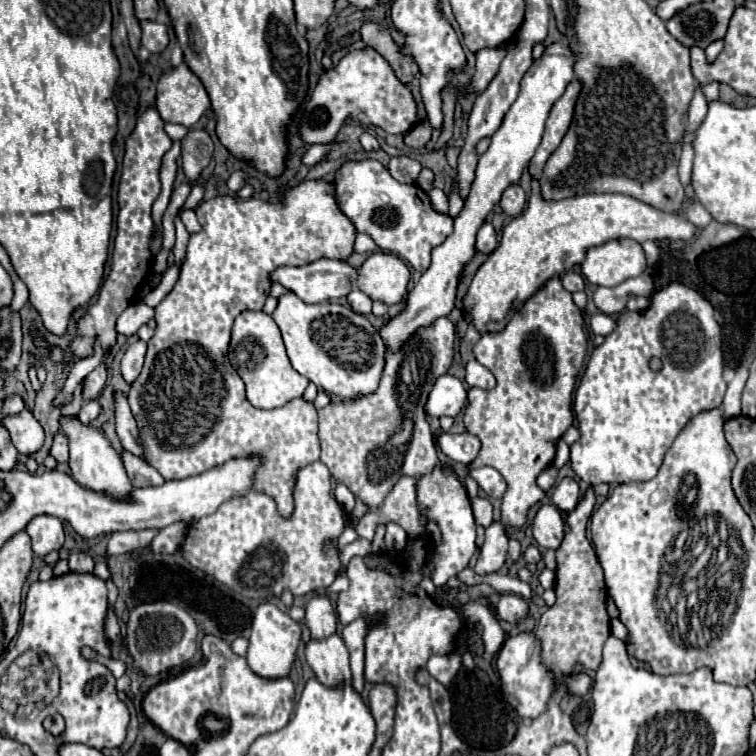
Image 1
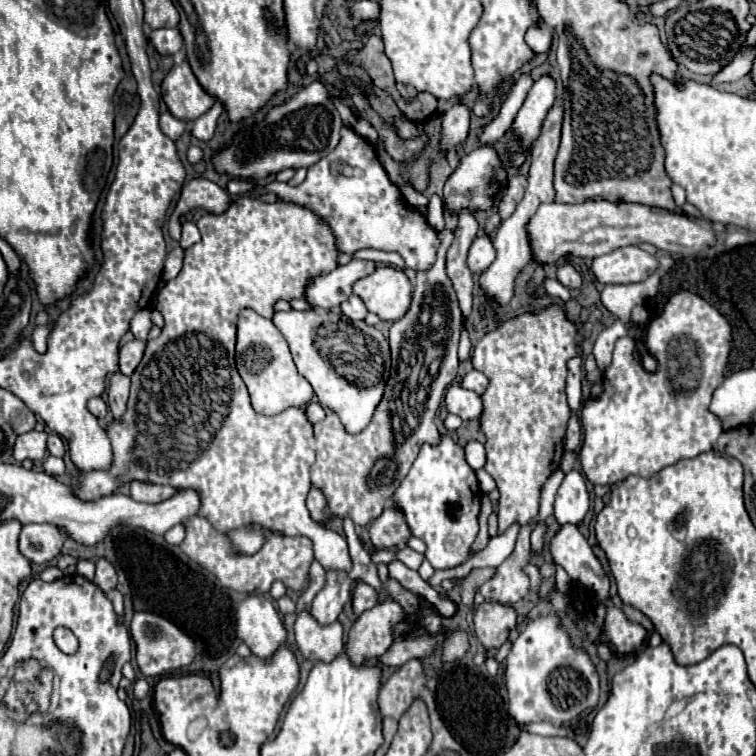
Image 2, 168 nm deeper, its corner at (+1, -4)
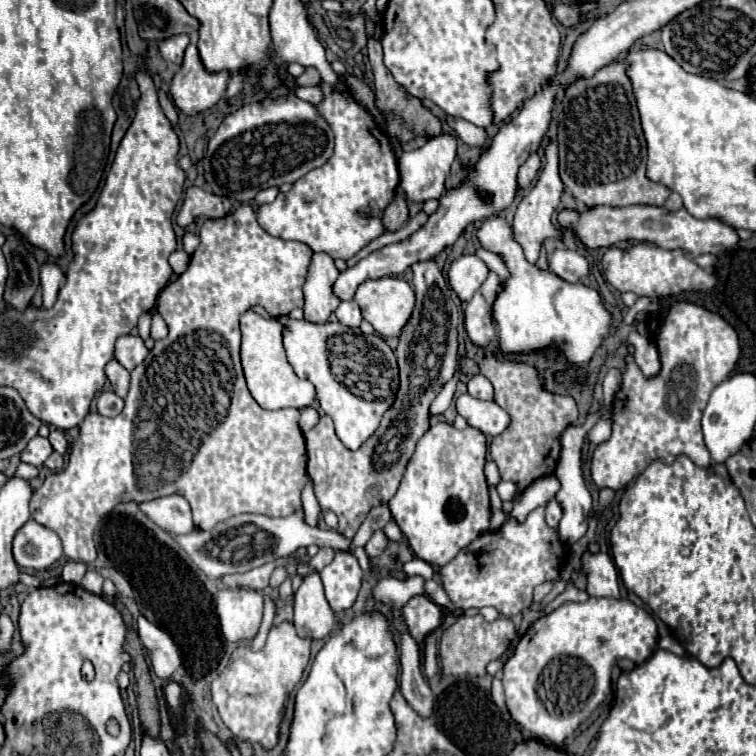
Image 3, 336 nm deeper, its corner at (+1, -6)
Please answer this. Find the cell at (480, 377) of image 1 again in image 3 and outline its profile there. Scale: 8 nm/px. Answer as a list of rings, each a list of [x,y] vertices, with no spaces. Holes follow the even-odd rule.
[[[476,374],[470,378],[468,382],[468,394],[474,396],[474,398],[480,398],[480,400],[492,400],[492,384],[486,376],[482,374]]]

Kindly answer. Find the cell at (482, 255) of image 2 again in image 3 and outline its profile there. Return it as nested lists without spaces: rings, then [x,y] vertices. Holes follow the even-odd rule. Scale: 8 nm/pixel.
[[[466,254],[452,262],[448,270],[448,282],[452,290],[460,296],[460,300],[466,302],[482,286],[488,272],[490,270],[484,260],[480,260],[476,254]]]

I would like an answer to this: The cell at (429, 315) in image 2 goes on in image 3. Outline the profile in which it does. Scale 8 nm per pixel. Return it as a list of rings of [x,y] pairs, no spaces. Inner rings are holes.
[[[424,260],[416,262],[412,266],[414,278],[414,292],[416,292],[416,306],[414,312],[408,320],[408,324],[402,328],[398,336],[398,346],[396,346],[396,356],[398,356],[398,368],[400,368],[400,388],[396,392],[396,400],[392,408],[382,416],[380,428],[358,448],[358,450],[348,450],[336,436],[334,424],[330,416],[322,416],[320,422],[304,434],[306,438],[306,448],[308,448],[308,474],[314,484],[314,494],[320,502],[322,510],[332,510],[338,516],[338,532],[352,538],[360,524],[364,522],[366,514],[370,508],[388,504],[390,498],[396,494],[400,480],[404,476],[404,468],[408,466],[408,460],[412,458],[412,452],[418,444],[418,440],[424,436],[430,424],[430,406],[434,398],[440,394],[442,386],[454,376],[456,368],[456,352],[458,352],[458,320],[460,312],[452,300],[452,290],[448,286],[448,280],[436,260]]]

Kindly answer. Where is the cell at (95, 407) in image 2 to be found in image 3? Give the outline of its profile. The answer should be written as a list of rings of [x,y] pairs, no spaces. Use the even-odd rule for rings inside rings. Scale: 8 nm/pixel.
[[[102,392],[96,398],[96,410],[102,416],[118,416],[122,412],[122,406],[124,406],[124,400],[118,398],[114,392]]]

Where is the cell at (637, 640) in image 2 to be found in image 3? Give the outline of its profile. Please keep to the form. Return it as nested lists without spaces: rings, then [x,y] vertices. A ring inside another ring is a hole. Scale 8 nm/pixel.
[[[590,598],[584,604],[564,604],[538,618],[506,660],[502,676],[506,708],[534,738],[560,746],[610,694],[610,670],[616,658],[642,664],[656,644],[654,618],[628,600]]]

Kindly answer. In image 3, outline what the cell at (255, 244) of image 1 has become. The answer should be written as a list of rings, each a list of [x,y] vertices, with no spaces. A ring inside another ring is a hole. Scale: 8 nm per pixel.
[[[242,204],[240,208],[236,208],[234,212],[230,212],[224,218],[218,220],[206,220],[200,228],[200,246],[196,248],[196,252],[190,258],[190,264],[186,268],[184,274],[180,274],[174,282],[170,282],[158,296],[156,302],[156,310],[158,314],[166,320],[168,324],[168,336],[164,340],[156,340],[154,348],[150,350],[150,354],[146,356],[146,360],[136,366],[132,370],[132,380],[130,380],[130,390],[128,396],[124,400],[124,410],[120,412],[120,416],[116,418],[104,418],[104,416],[94,416],[88,414],[86,420],[80,426],[80,438],[74,444],[70,458],[68,458],[68,468],[60,470],[56,476],[46,476],[44,484],[34,490],[32,500],[30,500],[30,514],[32,518],[54,530],[64,546],[64,554],[72,560],[78,562],[94,562],[96,560],[96,546],[94,546],[94,534],[99,524],[106,517],[106,514],[120,502],[146,502],[146,500],[154,500],[160,496],[168,496],[168,494],[180,494],[190,502],[192,508],[192,516],[194,516],[194,524],[200,530],[212,530],[216,524],[238,516],[238,514],[262,514],[262,516],[270,516],[270,518],[282,518],[282,516],[290,516],[292,512],[298,512],[302,508],[302,490],[308,484],[308,472],[306,472],[306,464],[308,464],[308,452],[306,452],[306,444],[304,444],[304,436],[302,430],[298,426],[298,416],[300,412],[296,408],[282,408],[276,412],[266,412],[258,406],[258,402],[252,398],[246,382],[244,382],[244,374],[242,374],[242,366],[240,366],[240,328],[238,328],[238,318],[240,314],[244,314],[248,308],[252,308],[254,304],[262,306],[270,316],[282,316],[288,314],[292,308],[302,308],[304,306],[304,298],[302,298],[302,288],[304,288],[304,280],[308,276],[308,268],[312,262],[312,250],[306,244],[292,244],[280,238],[270,236],[256,218],[256,210],[250,204]]]

